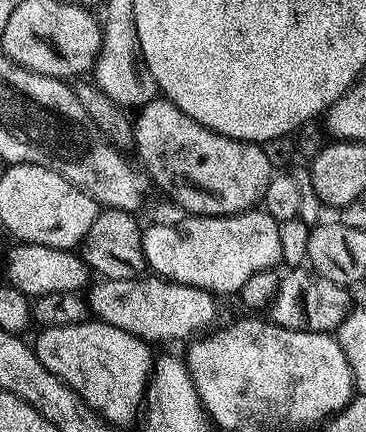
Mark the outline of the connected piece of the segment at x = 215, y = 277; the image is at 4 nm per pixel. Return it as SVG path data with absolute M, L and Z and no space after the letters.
M264 208L244 210L241 214L222 216L184 216L181 222L160 222L157 226L143 227L142 252L147 269L153 275L166 278L169 282L202 288L217 296L239 295L242 284L254 276L254 272L271 270L282 262L282 244L276 239L277 221Z

